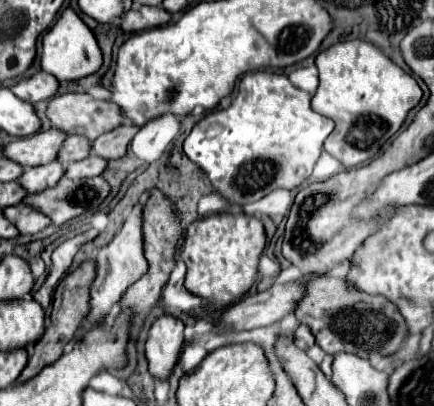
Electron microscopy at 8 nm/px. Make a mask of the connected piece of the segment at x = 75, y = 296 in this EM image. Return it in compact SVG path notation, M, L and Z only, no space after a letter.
M86 261L82 263L76 271L72 271L68 277L64 277L60 281L60 285L54 291L54 301L52 301L52 313L50 313L50 323L46 325L44 335L34 343L34 347L30 349L30 357L28 357L28 365L24 367L24 371L20 373L20 377L16 379L16 383L26 383L32 377L36 377L44 367L52 365L54 361L58 361L62 357L62 353L66 351L66 343L70 343L76 337L76 331L80 329L82 321L86 319L86 309L88 309L88 287L90 281L94 279L94 261Z

